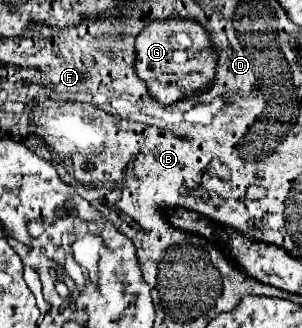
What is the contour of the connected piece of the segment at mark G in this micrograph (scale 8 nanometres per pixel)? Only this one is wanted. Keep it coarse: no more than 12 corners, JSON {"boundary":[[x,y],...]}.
{"boundary":[[189,18],[147,22],[135,74],[163,106],[205,92],[217,52]]}

